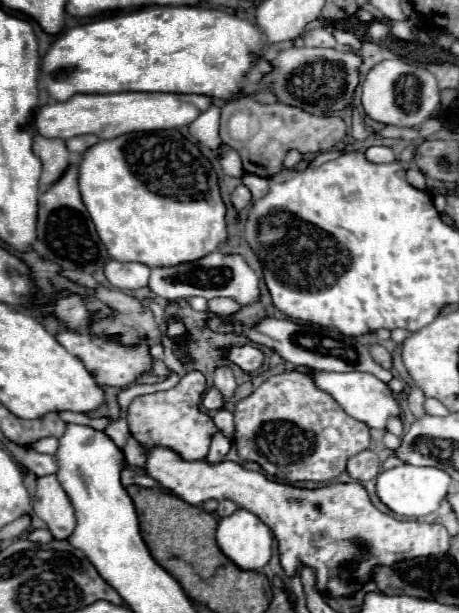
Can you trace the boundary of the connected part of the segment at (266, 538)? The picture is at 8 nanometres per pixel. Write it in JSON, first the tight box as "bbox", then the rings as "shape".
{"bbox":[216,509,272,571],"shape":[[[246,509],[220,519],[216,541],[222,553],[242,571],[262,571],[272,557],[270,529]]]}

